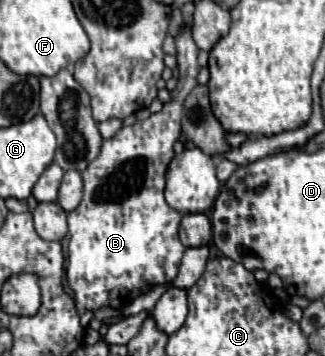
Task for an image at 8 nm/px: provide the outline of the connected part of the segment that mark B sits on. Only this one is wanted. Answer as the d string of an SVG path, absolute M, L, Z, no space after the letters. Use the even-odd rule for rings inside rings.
M189 26L183 28L177 44L179 78L171 100L163 110L133 126L123 126L113 138L103 140L101 152L85 168L83 200L69 212L69 258L67 282L79 312L99 310L103 306L127 306L153 286L173 282L185 246L179 240L181 214L175 212L163 196L165 172L171 162L173 144L181 136L181 114L187 94L197 86L197 52Z

